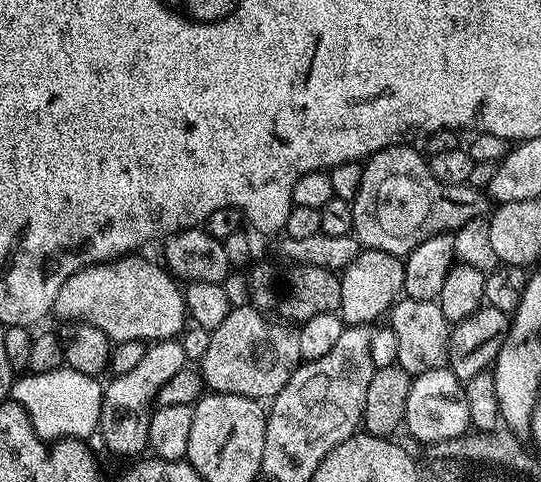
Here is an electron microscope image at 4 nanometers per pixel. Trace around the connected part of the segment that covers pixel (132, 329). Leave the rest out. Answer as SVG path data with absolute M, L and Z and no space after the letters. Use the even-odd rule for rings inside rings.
M130 254L119 260L91 264L71 274L71 278L59 286L59 294L55 294L52 315L58 316L61 322L99 326L113 342L156 342L180 337L187 324L182 285L177 285L178 281L160 263L157 265L141 255Z

